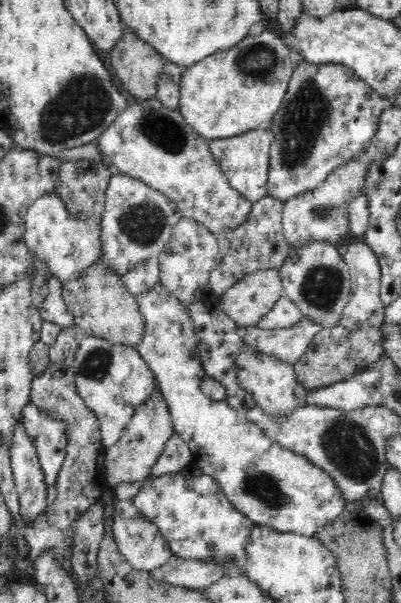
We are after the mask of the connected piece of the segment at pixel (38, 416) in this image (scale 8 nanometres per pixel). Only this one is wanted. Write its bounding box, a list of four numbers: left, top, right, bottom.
[21,400,70,505]

